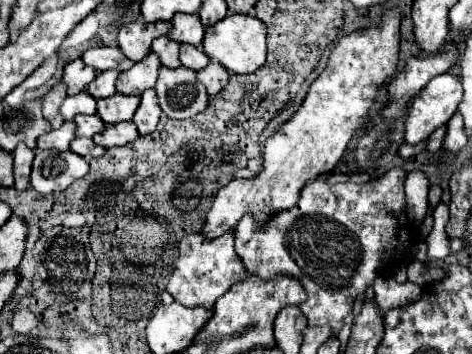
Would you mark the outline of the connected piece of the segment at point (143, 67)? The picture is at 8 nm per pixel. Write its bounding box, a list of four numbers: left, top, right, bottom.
[117,53,159,95]

